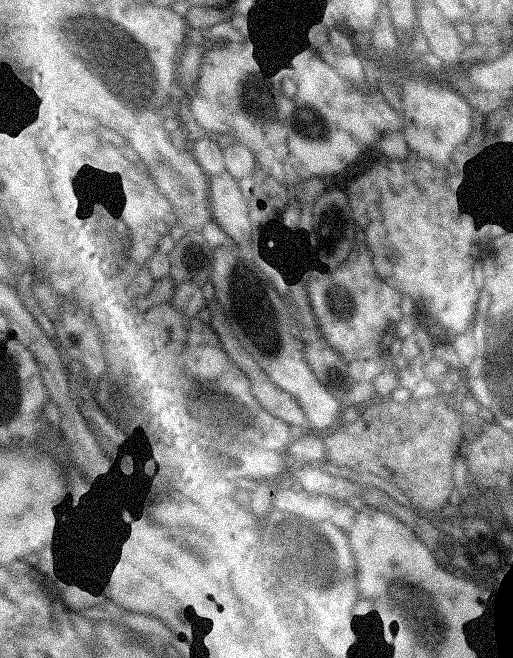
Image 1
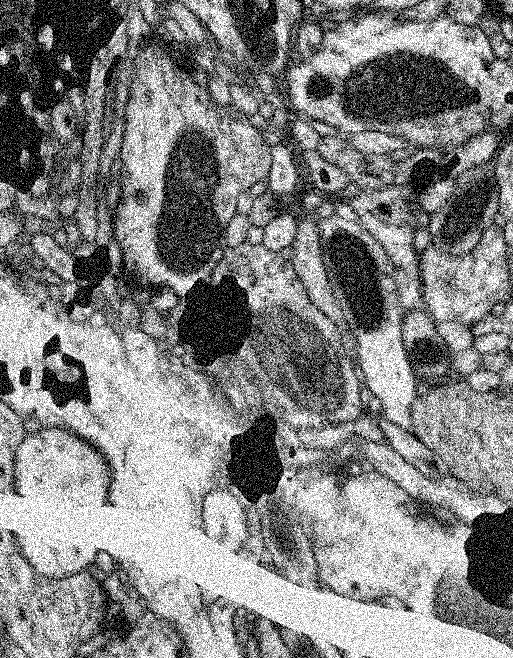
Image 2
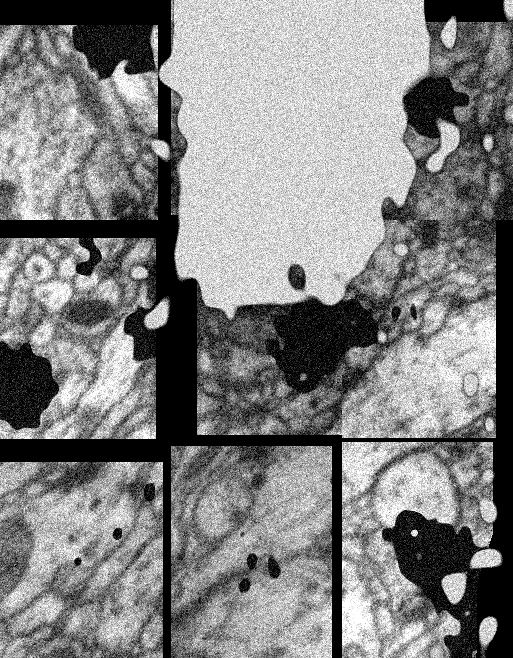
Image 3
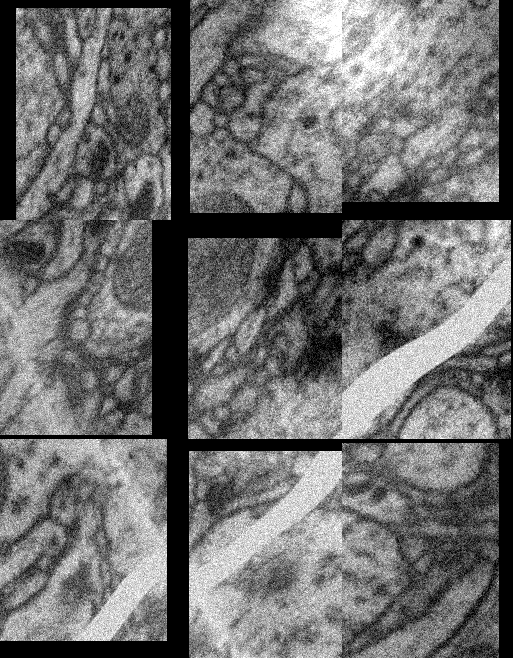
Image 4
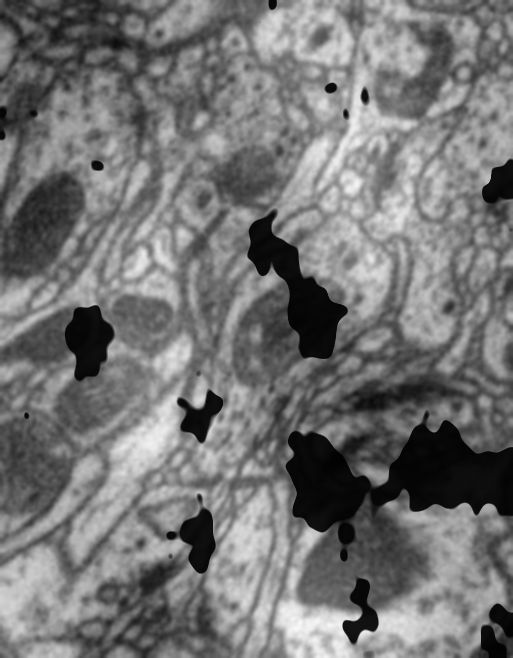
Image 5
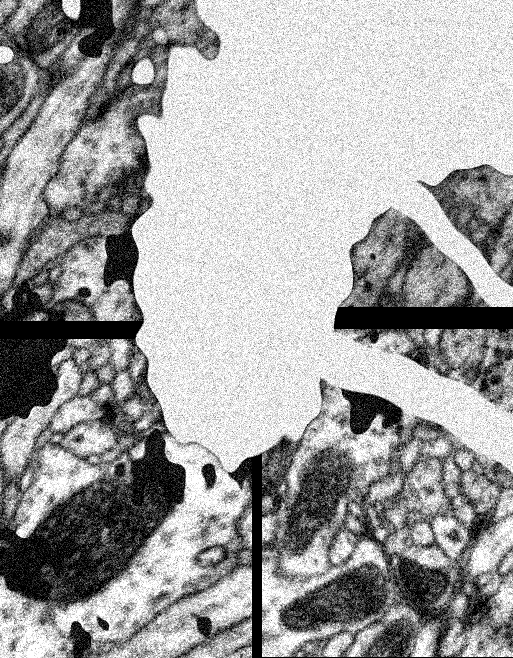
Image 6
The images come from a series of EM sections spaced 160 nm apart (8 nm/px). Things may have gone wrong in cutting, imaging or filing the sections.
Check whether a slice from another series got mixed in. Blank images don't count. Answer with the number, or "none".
none

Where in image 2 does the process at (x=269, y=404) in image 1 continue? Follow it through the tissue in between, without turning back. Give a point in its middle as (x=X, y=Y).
(x=306, y=261)

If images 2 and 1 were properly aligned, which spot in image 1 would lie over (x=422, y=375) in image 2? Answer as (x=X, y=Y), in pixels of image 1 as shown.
(x=348, y=404)

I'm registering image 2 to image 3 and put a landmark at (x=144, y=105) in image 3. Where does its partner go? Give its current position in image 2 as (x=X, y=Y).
(x=466, y=114)

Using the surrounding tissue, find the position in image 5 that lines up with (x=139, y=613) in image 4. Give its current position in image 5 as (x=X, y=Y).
(x=211, y=643)

